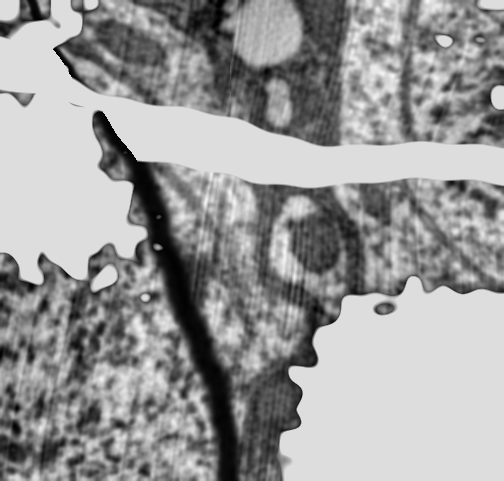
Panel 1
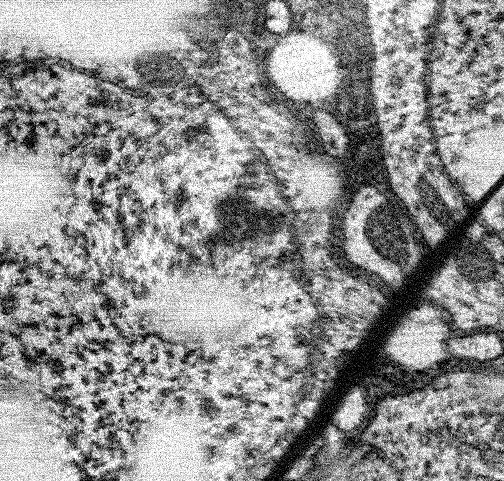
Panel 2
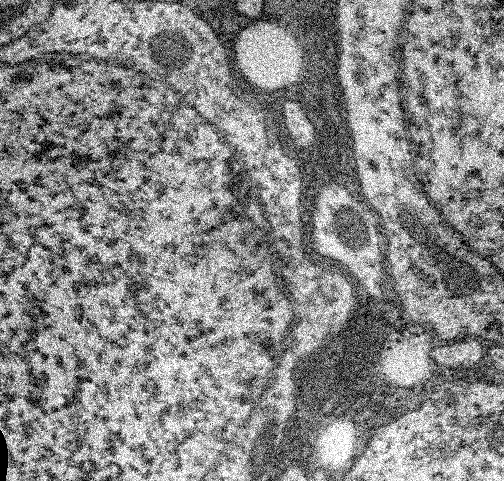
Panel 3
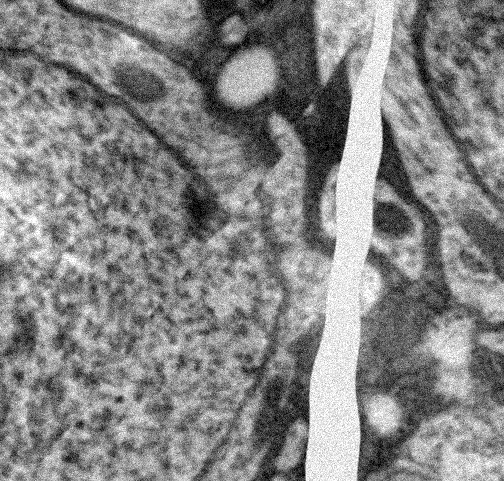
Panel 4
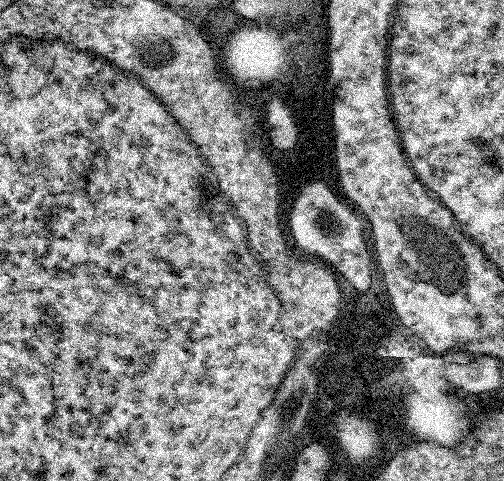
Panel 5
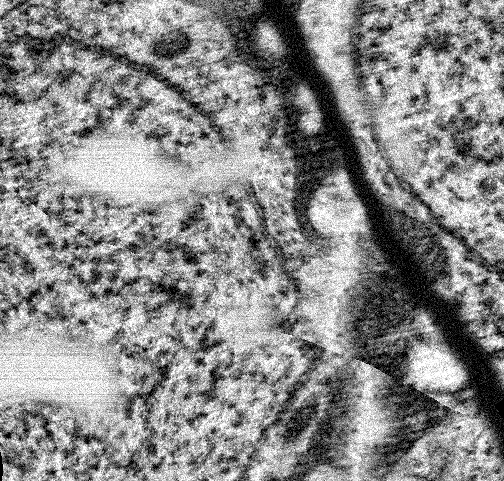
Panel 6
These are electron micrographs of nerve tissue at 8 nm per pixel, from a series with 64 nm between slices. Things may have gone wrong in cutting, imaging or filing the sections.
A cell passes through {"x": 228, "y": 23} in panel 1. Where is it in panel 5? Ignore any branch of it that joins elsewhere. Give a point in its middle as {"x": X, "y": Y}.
{"x": 250, "y": 4}

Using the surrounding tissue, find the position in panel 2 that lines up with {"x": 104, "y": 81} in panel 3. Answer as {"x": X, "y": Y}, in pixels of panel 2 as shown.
{"x": 87, "y": 93}

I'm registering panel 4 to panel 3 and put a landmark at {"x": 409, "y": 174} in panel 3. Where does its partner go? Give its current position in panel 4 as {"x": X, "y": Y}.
{"x": 464, "y": 172}

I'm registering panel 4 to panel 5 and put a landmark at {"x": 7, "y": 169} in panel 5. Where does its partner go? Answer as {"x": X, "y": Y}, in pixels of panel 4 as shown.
{"x": 7, "y": 181}

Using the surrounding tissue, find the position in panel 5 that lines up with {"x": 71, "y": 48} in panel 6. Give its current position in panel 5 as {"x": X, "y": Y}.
{"x": 63, "y": 49}

